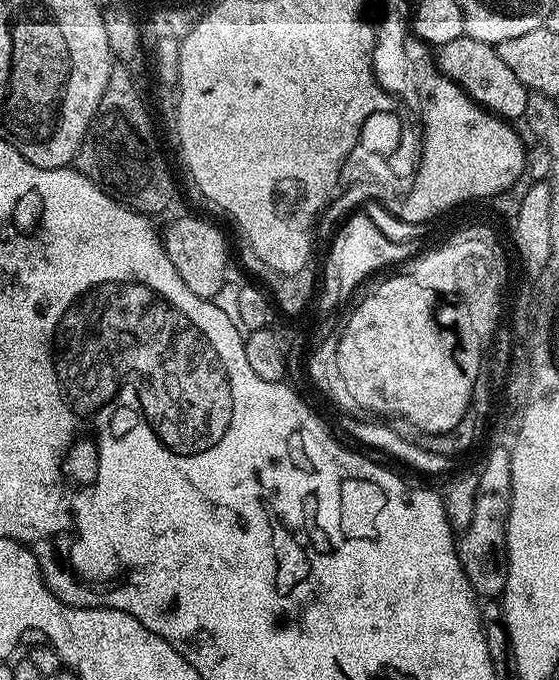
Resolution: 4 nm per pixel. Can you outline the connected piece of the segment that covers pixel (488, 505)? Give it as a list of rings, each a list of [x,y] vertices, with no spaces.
[[[504,456],[488,458],[484,469],[478,472],[478,492],[474,498],[474,518],[470,518],[470,526],[459,533],[456,553],[462,562],[462,570],[470,582],[477,597],[492,602],[503,597],[508,573],[508,547],[506,546],[506,530],[508,529],[508,504],[512,500],[512,475],[510,463]]]

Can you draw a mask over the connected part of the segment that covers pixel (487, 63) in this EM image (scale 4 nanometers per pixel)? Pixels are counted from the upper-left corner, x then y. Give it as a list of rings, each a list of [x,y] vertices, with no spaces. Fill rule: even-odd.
[[[463,35],[454,38],[454,42],[446,42],[435,49],[436,68],[446,78],[453,80],[464,93],[475,100],[481,108],[499,116],[501,120],[516,122],[523,117],[527,108],[530,89],[498,58],[495,44],[478,42],[478,38]]]

